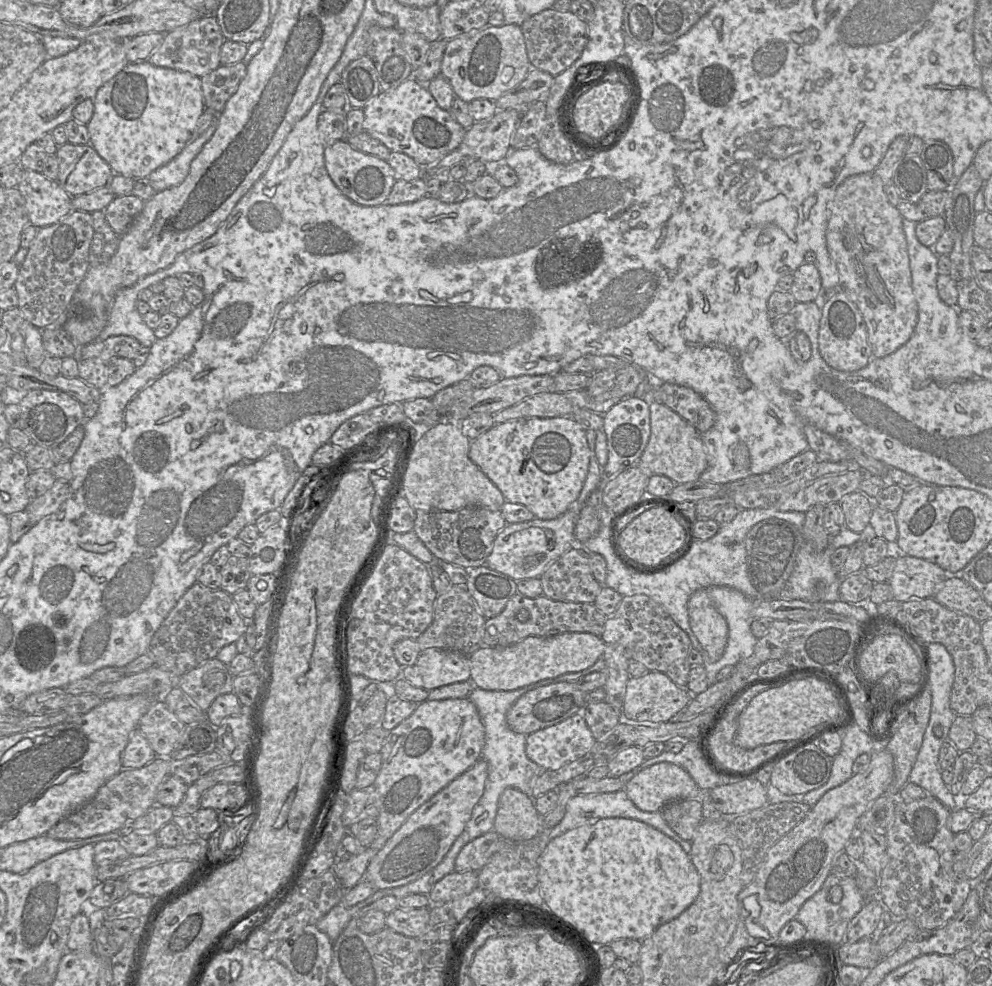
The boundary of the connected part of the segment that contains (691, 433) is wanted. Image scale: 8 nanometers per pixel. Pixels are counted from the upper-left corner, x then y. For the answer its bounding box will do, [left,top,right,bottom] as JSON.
[637,401,708,485]

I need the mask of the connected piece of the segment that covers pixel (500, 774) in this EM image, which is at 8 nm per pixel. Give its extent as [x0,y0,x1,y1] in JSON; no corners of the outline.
[315,657,606,942]

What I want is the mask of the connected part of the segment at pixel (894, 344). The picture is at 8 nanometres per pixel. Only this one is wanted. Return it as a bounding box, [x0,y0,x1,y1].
[826,173,918,358]

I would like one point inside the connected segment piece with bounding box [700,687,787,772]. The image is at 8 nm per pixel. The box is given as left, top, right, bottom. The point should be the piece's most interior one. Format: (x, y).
(717, 745)

